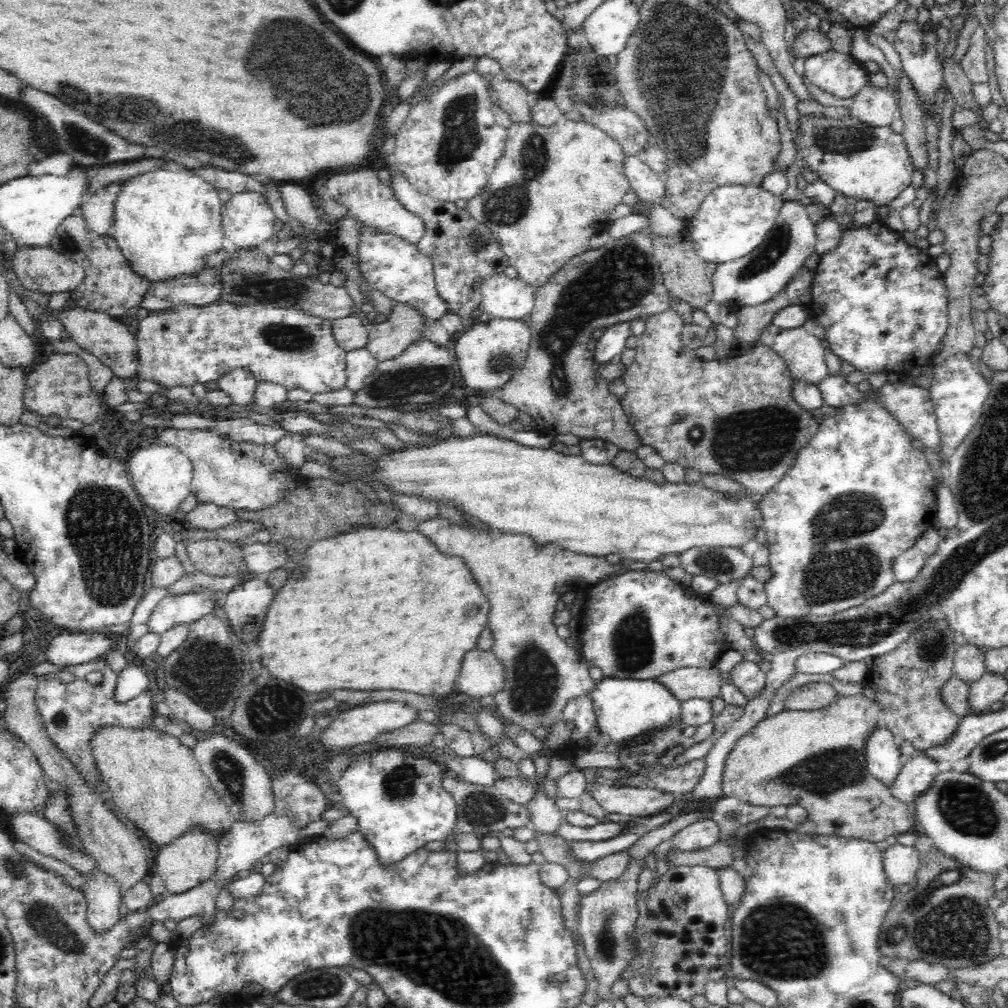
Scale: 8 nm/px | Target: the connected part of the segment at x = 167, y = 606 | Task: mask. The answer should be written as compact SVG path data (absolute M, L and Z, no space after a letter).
M212 590L188 592L188 594L178 594L178 596L167 594L164 600L156 605L146 622L148 632L161 635L177 624L192 624L204 616L214 614L215 605L222 604L214 598L216 596Z

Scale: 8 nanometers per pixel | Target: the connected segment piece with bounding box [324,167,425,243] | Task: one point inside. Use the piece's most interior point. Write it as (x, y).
(361, 192)

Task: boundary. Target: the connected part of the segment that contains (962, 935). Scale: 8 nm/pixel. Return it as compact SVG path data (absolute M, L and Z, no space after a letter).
M924 834L916 835L914 847L918 849L919 868L916 882L896 898L894 907L884 917L879 932L879 952L882 956L904 961L926 961L930 965L946 965L948 969L964 969L987 964L1001 956L1000 926L996 923L995 910L988 902L995 895L993 882L998 871L993 873L972 870L954 857L942 854L934 841Z

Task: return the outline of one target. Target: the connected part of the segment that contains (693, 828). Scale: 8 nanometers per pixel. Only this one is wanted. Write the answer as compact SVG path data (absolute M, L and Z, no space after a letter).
M712 819L699 820L693 822L679 830L672 837L672 844L678 850L687 850L688 852L708 848L719 840L719 826Z

